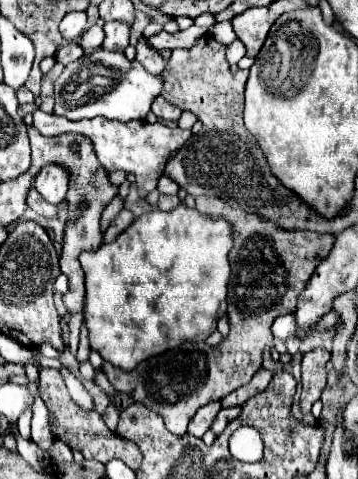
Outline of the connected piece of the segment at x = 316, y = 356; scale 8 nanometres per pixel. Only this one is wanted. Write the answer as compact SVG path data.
M309 351L303 355L301 363L301 401L299 409L301 413L311 413L311 407L315 401L321 399L321 393L327 385L327 361L331 355L327 351Z

